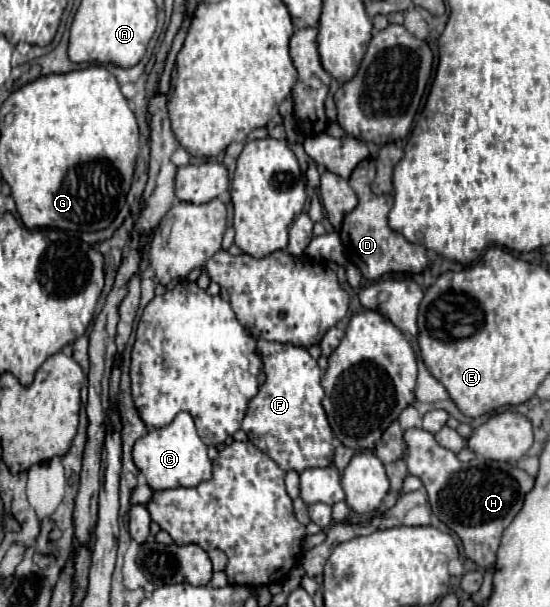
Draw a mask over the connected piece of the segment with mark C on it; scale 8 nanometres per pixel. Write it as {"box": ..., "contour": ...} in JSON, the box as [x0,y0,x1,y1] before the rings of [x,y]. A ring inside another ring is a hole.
{"box":[134,412,212,490],"contour":[[[180,412],[168,426],[150,430],[138,444],[134,444],[134,462],[138,470],[146,476],[146,482],[152,490],[166,488],[194,488],[204,480],[212,478],[212,462],[208,458],[206,444],[200,440],[194,418],[188,412]]]}

